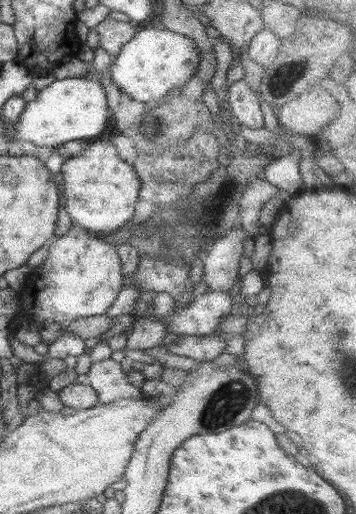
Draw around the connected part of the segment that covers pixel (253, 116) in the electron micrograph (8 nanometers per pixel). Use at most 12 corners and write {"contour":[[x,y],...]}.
{"contour":[[228,84],[228,104],[241,125],[265,127],[258,92]]}

